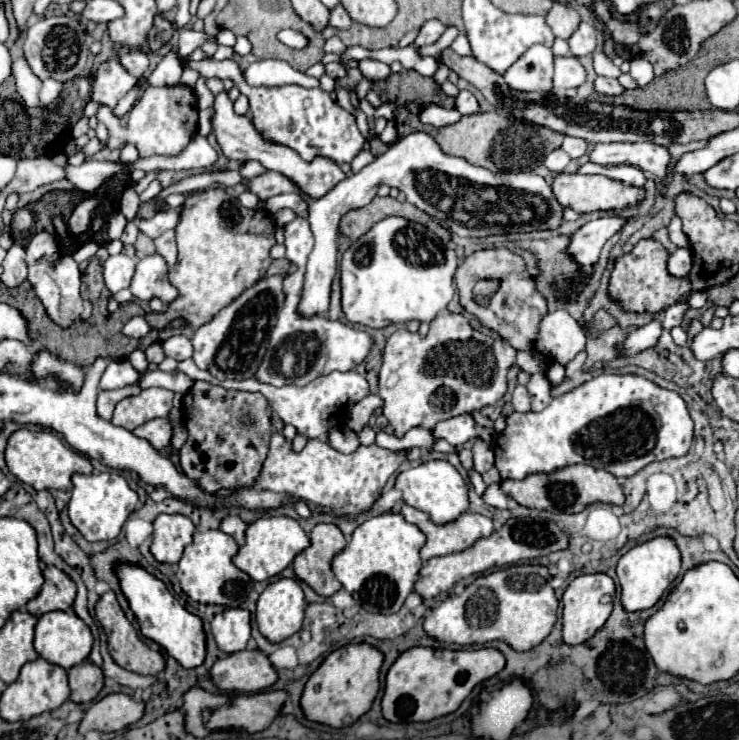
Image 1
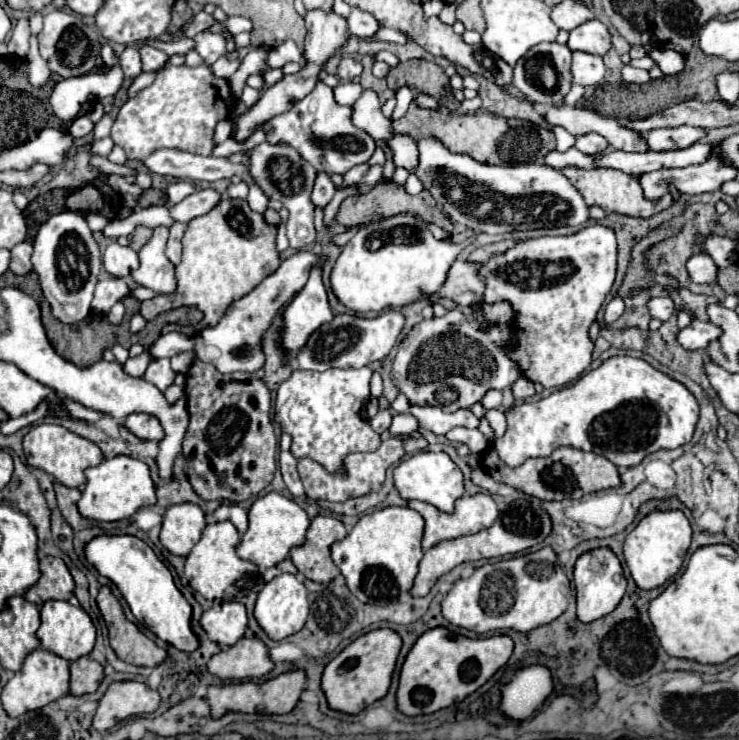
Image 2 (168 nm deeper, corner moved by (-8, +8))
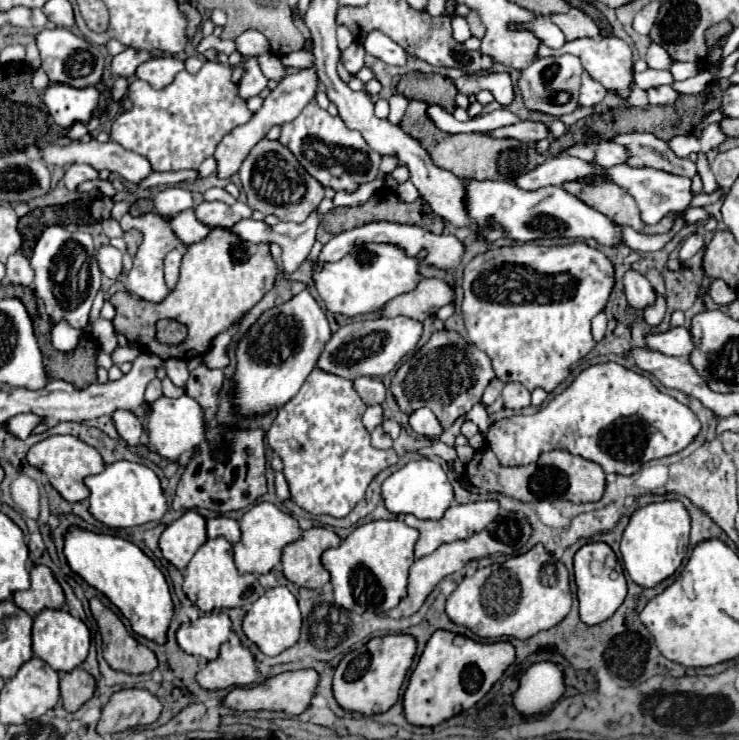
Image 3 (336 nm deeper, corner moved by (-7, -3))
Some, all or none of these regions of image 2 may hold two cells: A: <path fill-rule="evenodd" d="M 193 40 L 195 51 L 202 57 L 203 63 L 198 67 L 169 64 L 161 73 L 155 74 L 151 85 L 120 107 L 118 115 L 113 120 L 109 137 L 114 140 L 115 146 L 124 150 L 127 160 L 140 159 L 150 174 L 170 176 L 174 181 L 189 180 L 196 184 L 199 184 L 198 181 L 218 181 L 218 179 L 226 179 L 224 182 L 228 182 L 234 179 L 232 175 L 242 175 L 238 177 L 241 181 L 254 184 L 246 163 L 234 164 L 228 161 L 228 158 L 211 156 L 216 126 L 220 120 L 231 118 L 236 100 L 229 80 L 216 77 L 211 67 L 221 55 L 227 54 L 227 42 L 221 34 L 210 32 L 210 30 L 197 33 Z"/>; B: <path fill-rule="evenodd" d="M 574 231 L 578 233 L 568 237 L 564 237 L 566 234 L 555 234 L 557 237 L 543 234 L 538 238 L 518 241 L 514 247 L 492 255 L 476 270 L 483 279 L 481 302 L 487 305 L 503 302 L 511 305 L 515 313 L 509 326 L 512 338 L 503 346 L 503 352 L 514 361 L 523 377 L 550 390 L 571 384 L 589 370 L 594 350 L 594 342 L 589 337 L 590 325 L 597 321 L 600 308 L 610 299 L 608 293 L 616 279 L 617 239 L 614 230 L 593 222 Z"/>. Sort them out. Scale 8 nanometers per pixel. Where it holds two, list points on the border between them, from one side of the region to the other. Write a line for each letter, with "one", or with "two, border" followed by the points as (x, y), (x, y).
A: two, border (210, 156), (201, 156), (191, 152), (178, 151), (173, 148), (156, 148), (141, 160)
B: one

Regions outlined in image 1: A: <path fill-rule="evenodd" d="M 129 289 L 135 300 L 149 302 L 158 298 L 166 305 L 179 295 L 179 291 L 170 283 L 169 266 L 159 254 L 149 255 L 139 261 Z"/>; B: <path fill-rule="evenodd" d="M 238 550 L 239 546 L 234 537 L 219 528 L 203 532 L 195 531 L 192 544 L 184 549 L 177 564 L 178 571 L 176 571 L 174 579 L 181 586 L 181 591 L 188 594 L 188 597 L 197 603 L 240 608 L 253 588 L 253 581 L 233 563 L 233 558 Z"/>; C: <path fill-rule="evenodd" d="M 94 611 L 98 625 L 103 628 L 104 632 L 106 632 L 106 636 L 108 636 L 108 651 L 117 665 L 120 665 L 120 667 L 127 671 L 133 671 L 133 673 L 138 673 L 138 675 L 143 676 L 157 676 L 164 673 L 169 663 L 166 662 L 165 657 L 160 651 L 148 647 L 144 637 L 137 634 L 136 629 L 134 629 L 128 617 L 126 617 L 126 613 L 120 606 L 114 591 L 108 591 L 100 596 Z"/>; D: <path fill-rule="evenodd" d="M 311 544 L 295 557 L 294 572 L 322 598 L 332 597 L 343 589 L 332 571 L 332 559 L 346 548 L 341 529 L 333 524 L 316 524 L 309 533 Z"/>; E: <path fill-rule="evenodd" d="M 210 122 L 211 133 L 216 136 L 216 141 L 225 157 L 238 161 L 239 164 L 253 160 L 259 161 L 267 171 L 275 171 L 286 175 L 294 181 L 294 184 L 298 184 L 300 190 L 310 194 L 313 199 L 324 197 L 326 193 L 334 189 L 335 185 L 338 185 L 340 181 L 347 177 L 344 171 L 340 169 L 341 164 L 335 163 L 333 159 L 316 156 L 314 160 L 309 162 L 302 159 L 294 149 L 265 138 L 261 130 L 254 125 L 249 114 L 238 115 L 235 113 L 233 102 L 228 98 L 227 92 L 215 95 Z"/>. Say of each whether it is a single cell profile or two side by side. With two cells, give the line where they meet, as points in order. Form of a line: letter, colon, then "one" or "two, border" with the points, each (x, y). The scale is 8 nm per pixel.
A: one
B: one
C: one
D: one
E: one

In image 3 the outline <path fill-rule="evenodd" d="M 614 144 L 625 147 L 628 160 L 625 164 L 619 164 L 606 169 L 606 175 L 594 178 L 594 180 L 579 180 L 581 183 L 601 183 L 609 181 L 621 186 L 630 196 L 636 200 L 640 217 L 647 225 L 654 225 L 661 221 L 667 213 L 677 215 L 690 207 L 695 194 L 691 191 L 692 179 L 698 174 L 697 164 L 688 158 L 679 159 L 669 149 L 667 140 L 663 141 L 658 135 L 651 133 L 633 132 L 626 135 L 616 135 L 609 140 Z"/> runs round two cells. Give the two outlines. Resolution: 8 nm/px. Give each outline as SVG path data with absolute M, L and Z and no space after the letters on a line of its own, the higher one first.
M633 132L626 135L616 135L609 141L625 147L625 151L628 153L626 163L632 168L651 167L689 178L698 174L695 162L689 160L689 157L679 159L669 149L667 140L663 141L662 138L658 138L658 135Z
M619 164L612 168L606 169L606 175L594 178L594 180L579 180L581 183L601 183L601 181L609 181L621 186L630 196L636 200L640 217L647 225L654 225L661 221L667 213L677 215L681 211L690 207L692 198L695 194L691 191L692 179L685 176L678 176L670 172L656 170L651 167L632 168L625 164Z

